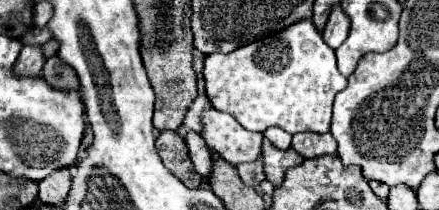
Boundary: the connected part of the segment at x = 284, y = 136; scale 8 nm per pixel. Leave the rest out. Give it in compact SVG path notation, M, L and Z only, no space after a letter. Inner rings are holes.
M270 127L264 131L264 137L278 149L290 149L290 141L292 141L292 135L286 133L284 129L276 129L276 127Z

